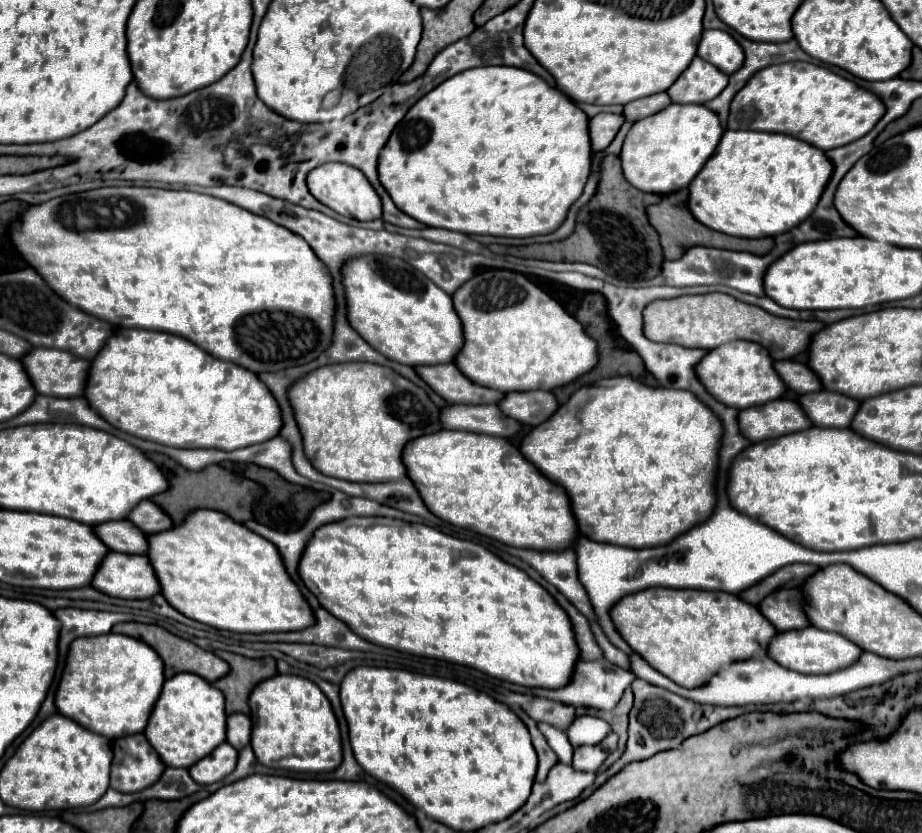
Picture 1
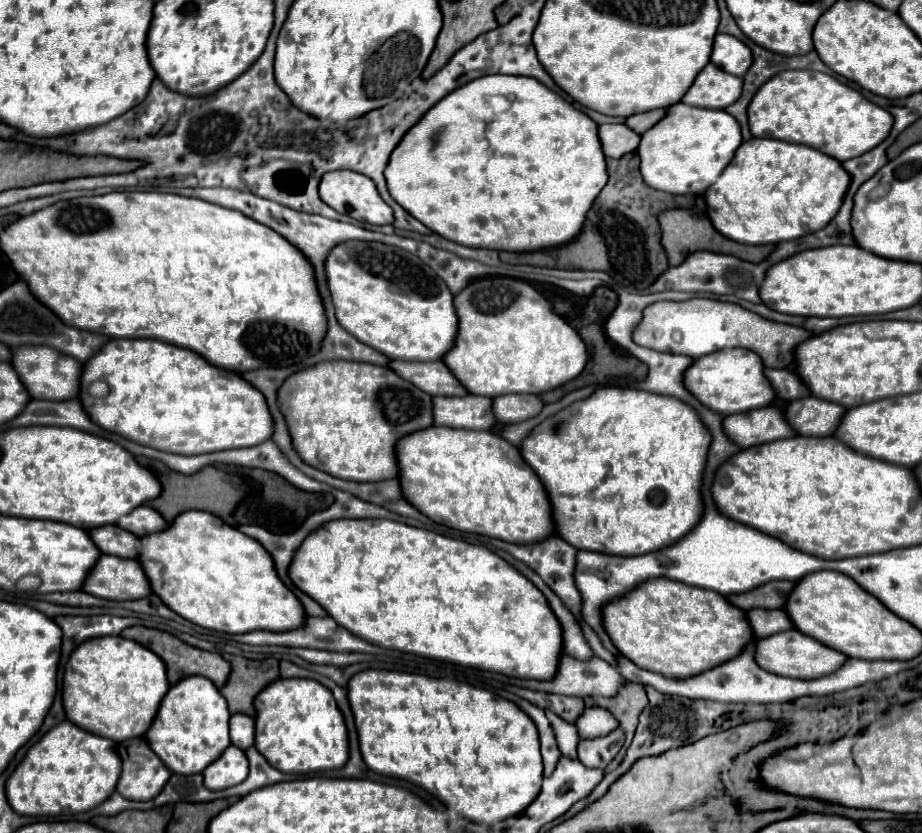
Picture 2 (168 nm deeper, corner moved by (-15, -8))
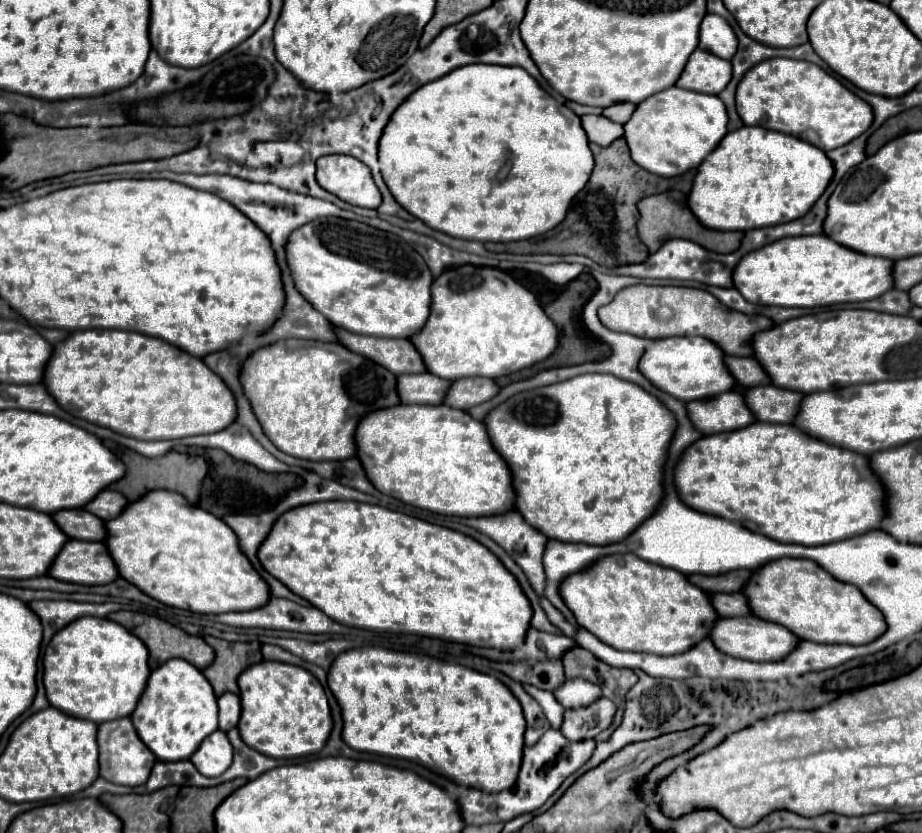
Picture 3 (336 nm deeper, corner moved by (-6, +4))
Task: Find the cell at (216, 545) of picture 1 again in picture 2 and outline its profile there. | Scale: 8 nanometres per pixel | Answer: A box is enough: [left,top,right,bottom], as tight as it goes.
[139,511,305,635]

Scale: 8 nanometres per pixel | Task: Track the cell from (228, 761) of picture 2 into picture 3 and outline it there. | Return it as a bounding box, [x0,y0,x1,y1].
[190,731,232,777]

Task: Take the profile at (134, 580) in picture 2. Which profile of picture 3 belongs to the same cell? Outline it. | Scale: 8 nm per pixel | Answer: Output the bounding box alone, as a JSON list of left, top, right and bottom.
[50,539,118,585]

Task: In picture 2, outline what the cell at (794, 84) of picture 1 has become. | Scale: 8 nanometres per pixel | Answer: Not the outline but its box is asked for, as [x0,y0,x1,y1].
[749,71,891,163]

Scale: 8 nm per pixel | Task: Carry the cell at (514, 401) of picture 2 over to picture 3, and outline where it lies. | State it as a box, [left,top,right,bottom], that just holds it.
[446,379,498,409]

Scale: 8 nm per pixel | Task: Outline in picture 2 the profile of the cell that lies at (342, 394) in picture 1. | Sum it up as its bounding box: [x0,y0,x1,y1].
[279,361,433,483]

